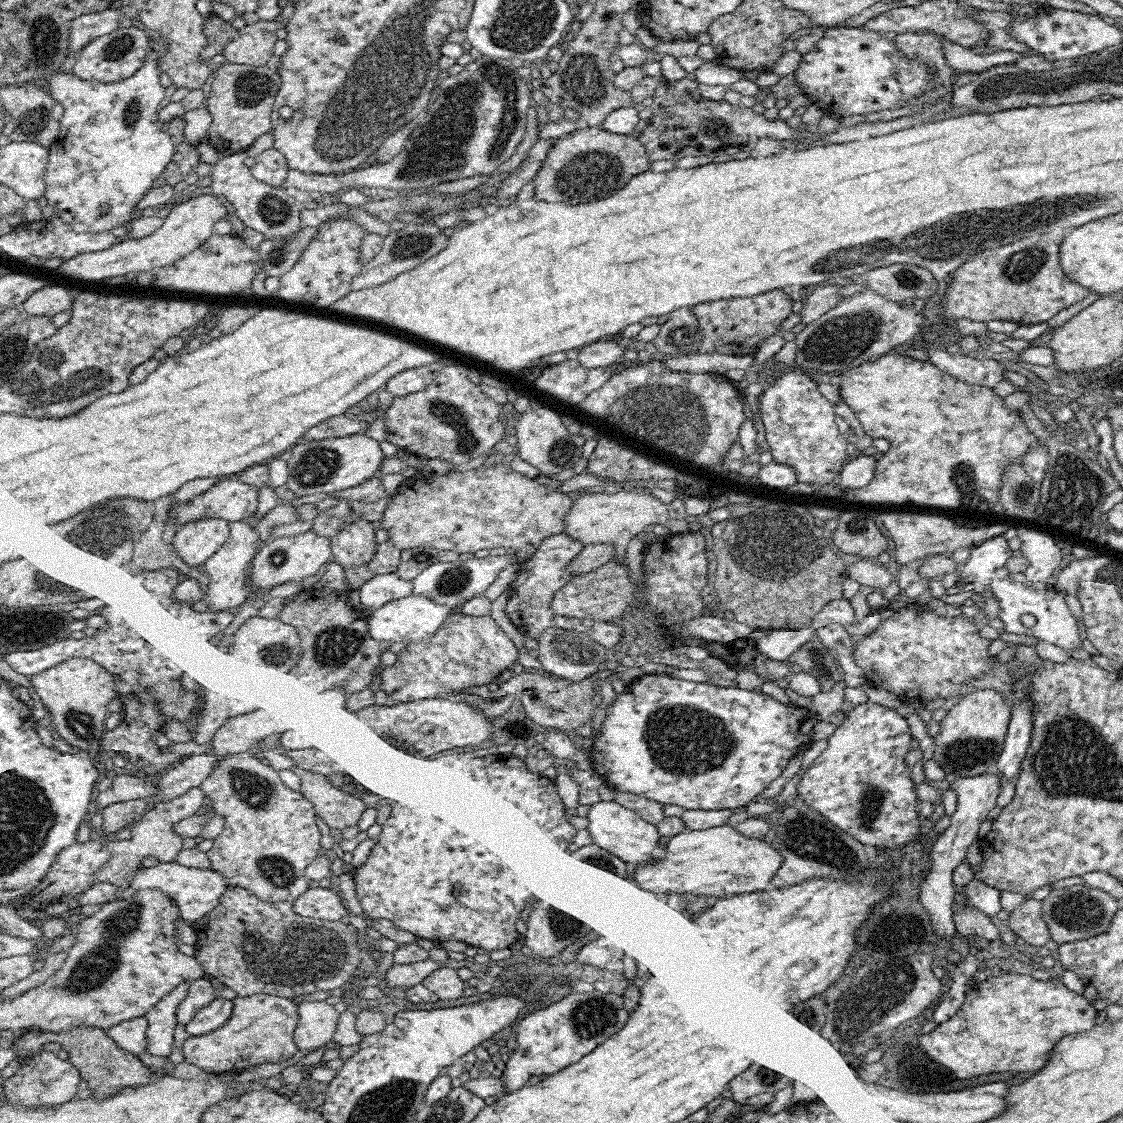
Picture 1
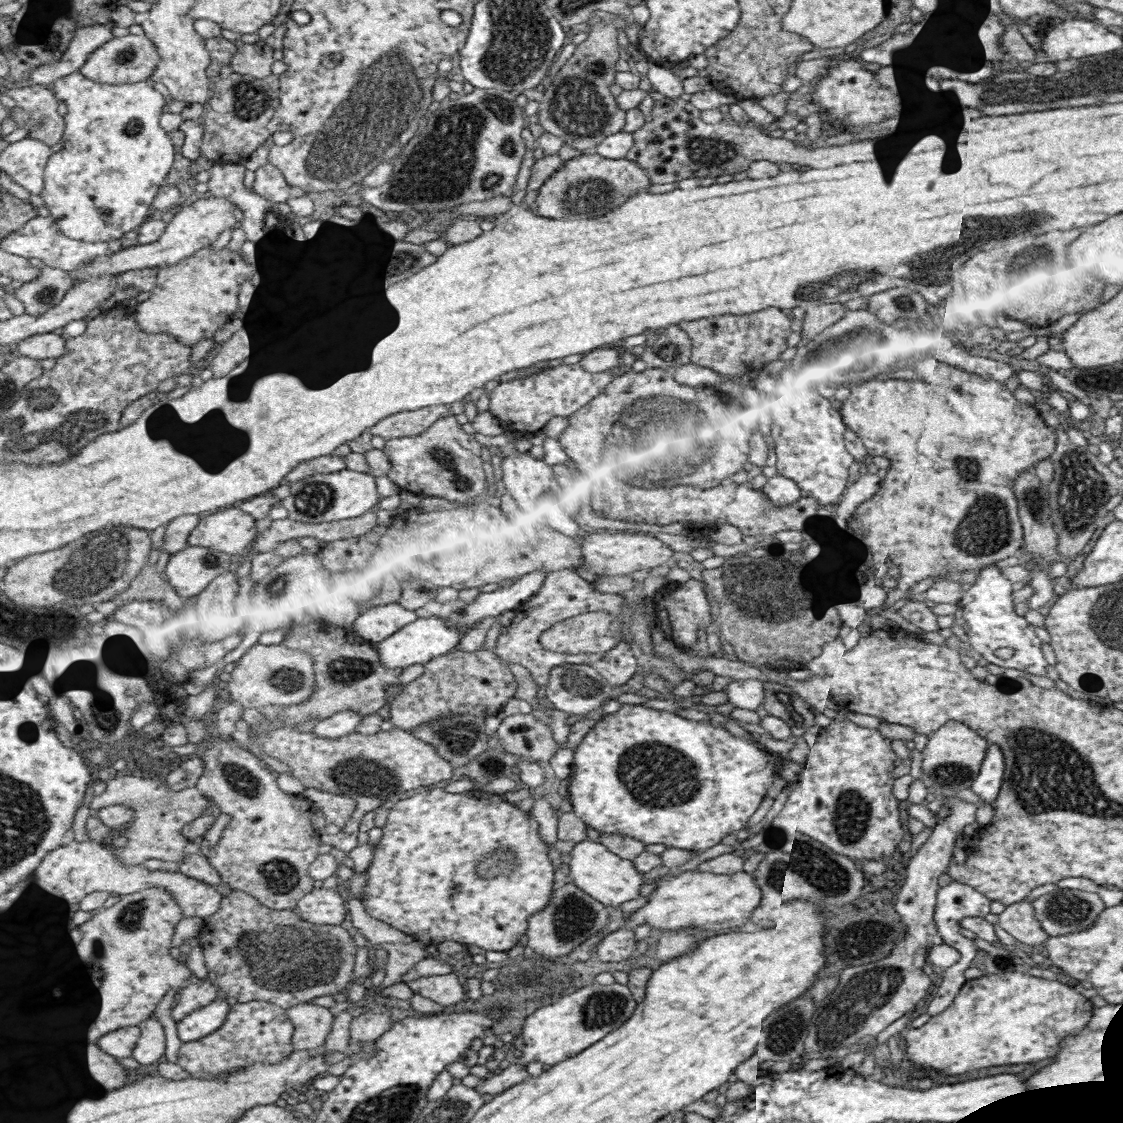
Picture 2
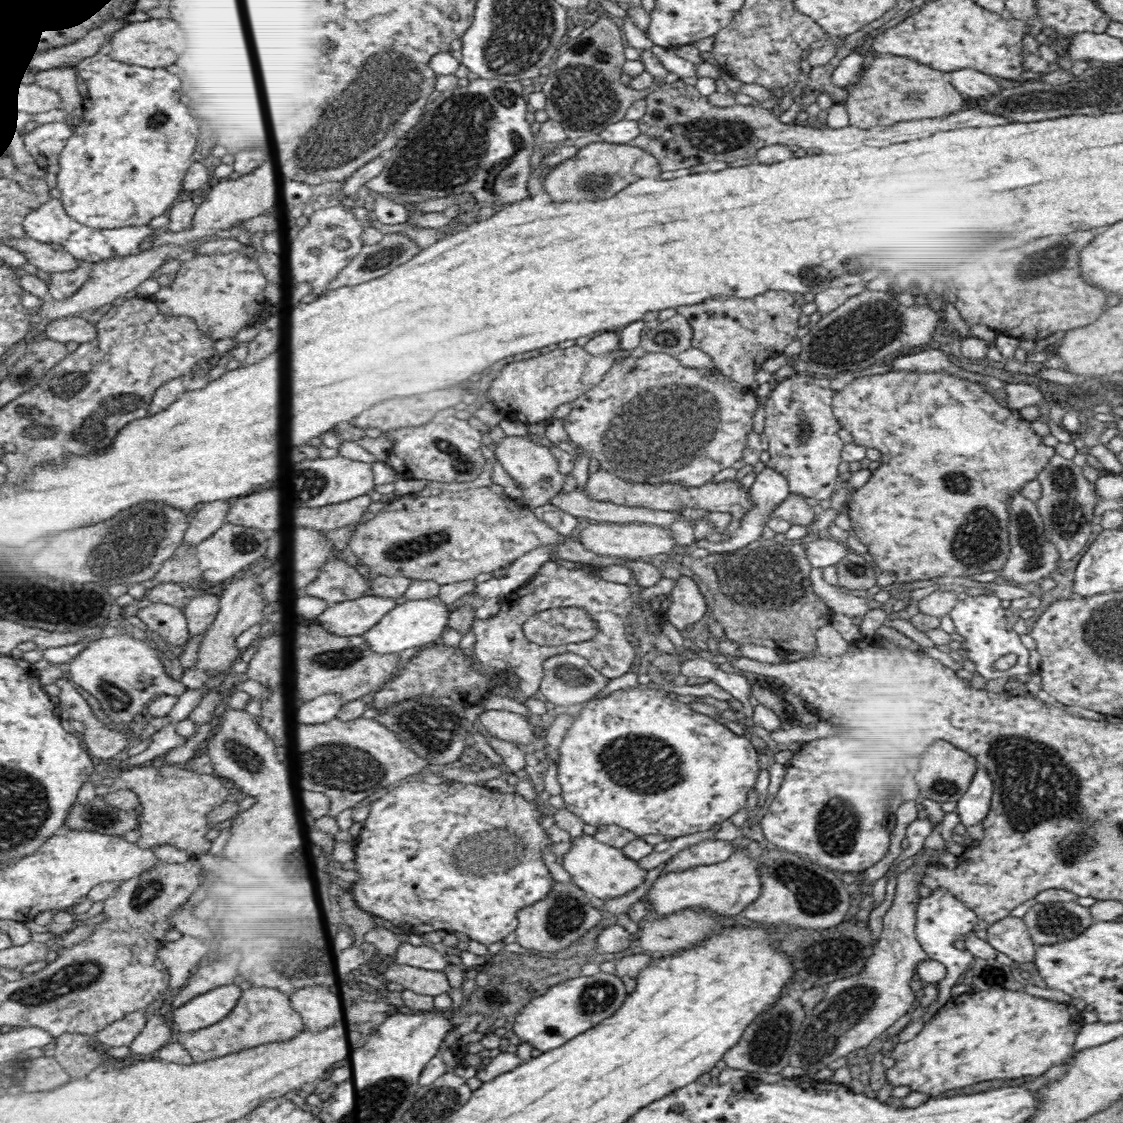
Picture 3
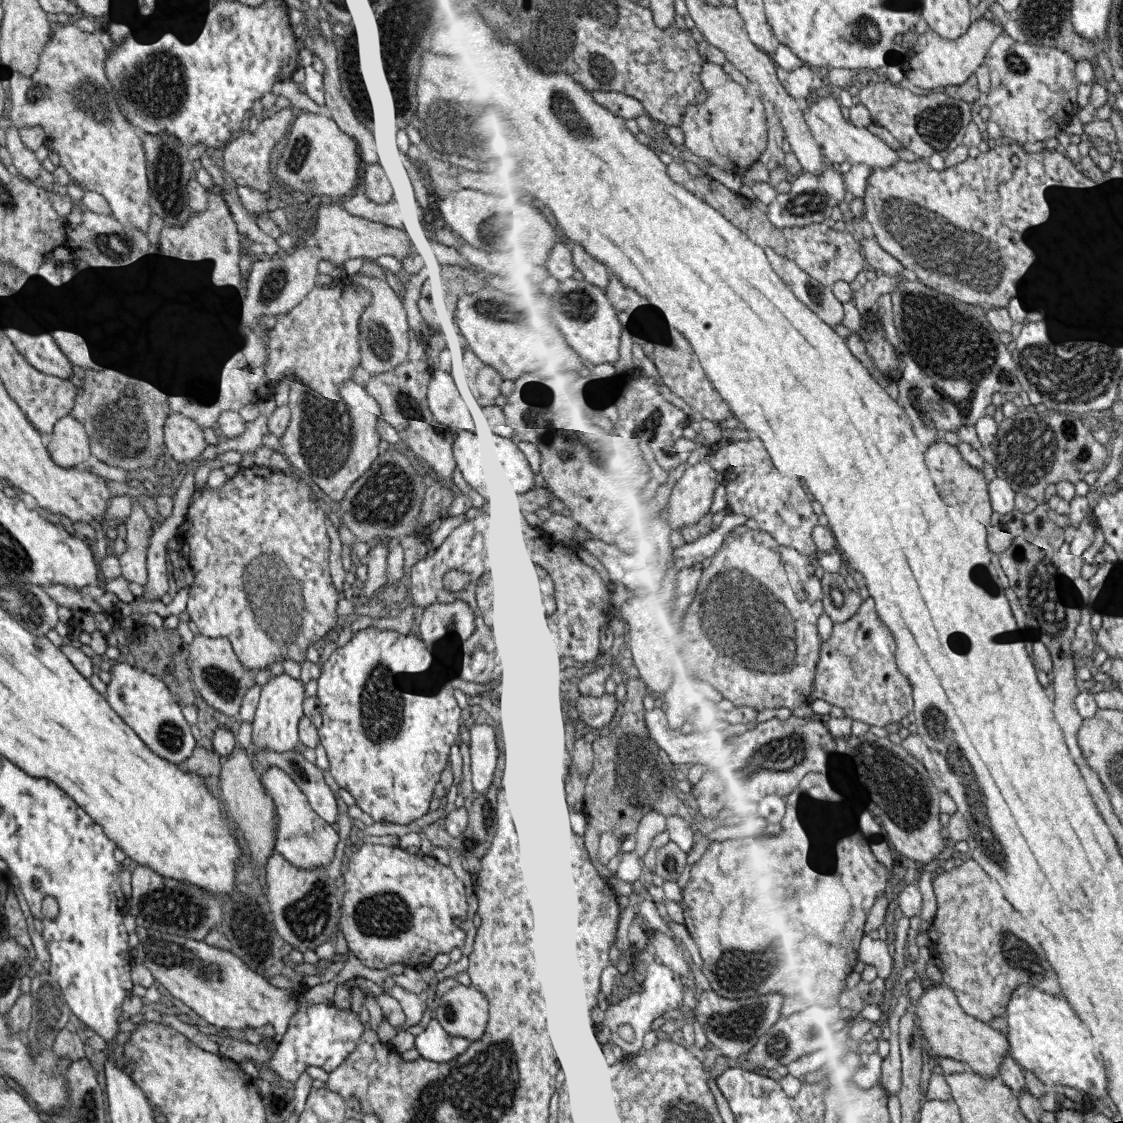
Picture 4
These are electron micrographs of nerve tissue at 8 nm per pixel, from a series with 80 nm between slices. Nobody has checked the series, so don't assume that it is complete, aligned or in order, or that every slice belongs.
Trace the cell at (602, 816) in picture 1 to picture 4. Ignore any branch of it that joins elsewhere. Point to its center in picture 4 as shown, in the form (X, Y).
(275, 724)

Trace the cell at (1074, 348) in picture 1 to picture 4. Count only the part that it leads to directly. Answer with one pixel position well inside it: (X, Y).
(948, 1030)

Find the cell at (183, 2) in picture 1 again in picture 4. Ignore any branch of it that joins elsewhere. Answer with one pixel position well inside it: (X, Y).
(933, 62)

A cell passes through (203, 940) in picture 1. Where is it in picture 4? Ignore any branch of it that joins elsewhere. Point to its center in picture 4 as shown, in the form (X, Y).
(120, 409)

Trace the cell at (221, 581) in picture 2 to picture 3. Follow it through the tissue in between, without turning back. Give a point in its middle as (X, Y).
(240, 605)

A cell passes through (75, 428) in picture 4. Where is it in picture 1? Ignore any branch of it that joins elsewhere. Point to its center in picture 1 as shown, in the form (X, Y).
(317, 1021)

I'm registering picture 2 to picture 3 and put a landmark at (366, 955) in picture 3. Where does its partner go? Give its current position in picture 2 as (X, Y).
(382, 963)

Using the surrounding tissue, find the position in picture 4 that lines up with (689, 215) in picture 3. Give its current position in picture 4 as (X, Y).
(960, 589)

